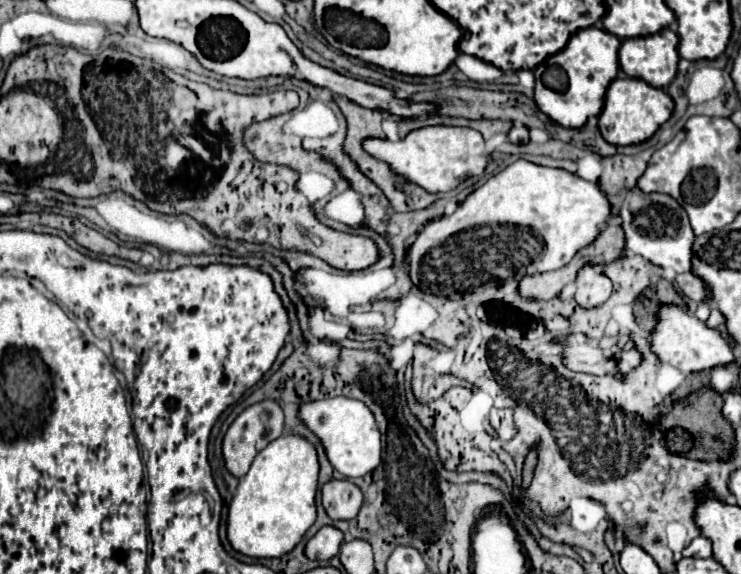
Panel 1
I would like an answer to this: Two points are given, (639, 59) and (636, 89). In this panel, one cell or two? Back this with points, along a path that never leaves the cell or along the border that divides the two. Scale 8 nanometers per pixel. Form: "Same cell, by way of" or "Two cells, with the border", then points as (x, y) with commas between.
Two cells, with the border (624, 75), (630, 78), (639, 78), (640, 80), (644, 80), (644, 82), (648, 82), (648, 84), (650, 86), (653, 86), (654, 88), (665, 89)

